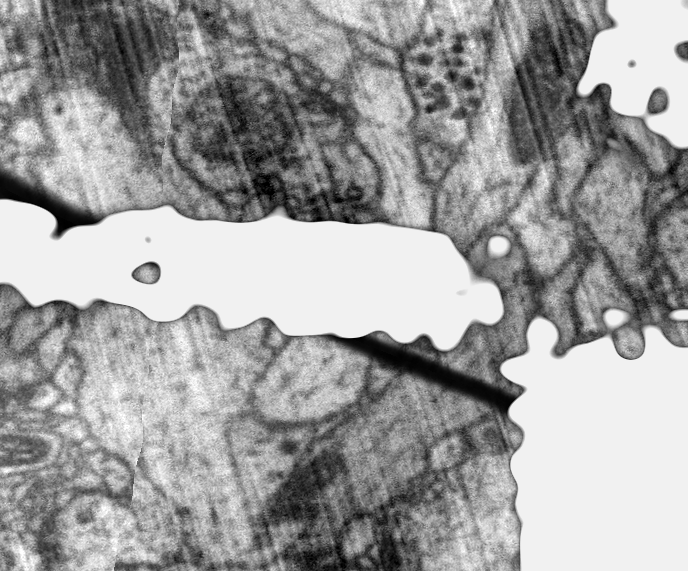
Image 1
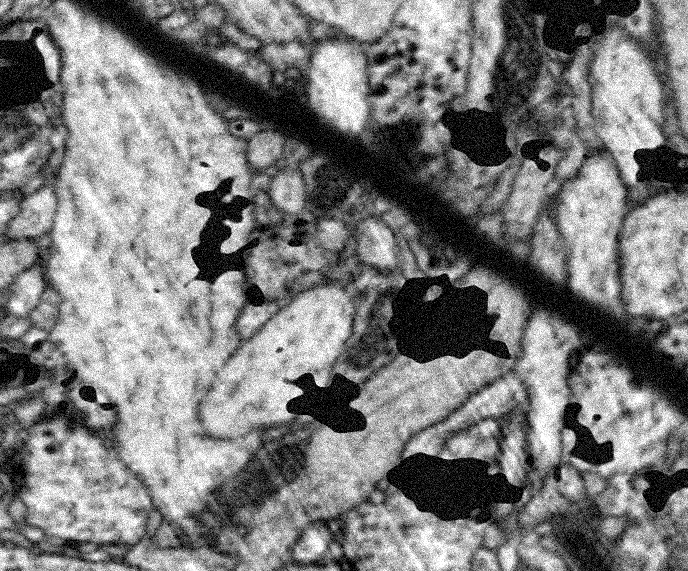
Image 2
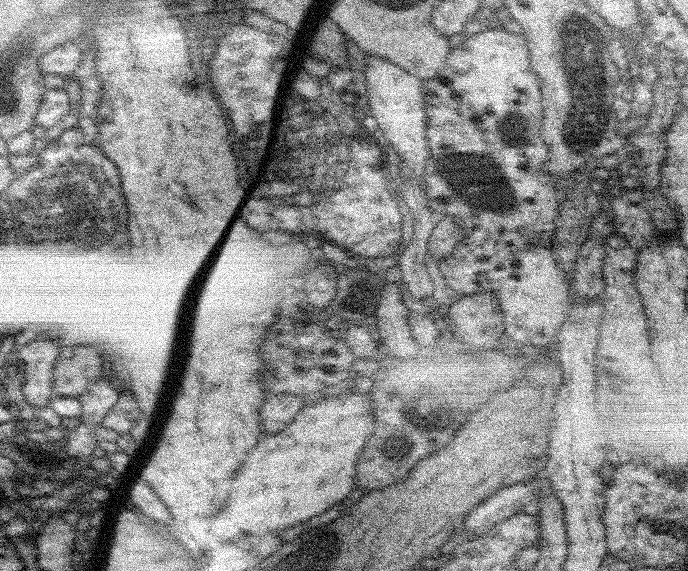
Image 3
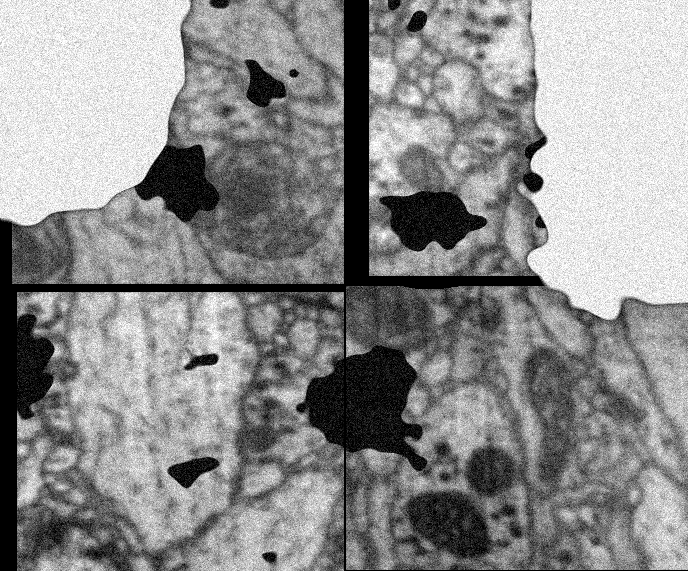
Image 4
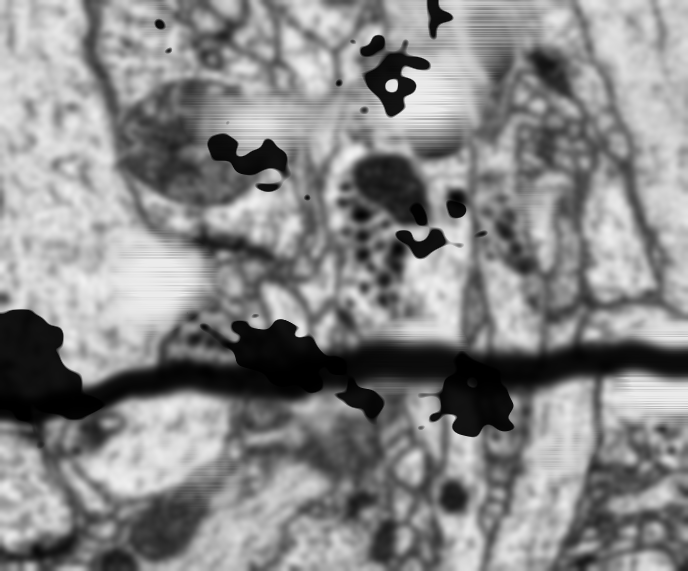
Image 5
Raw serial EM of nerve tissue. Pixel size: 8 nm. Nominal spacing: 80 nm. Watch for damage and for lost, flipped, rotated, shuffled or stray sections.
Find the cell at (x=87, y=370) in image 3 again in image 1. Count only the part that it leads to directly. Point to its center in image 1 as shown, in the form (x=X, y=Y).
(x=31, y=325)

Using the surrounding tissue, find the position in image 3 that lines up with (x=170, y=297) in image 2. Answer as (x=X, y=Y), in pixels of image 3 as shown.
(x=192, y=380)

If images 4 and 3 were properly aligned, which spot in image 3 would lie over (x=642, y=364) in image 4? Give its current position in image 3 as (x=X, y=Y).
(x=678, y=25)

